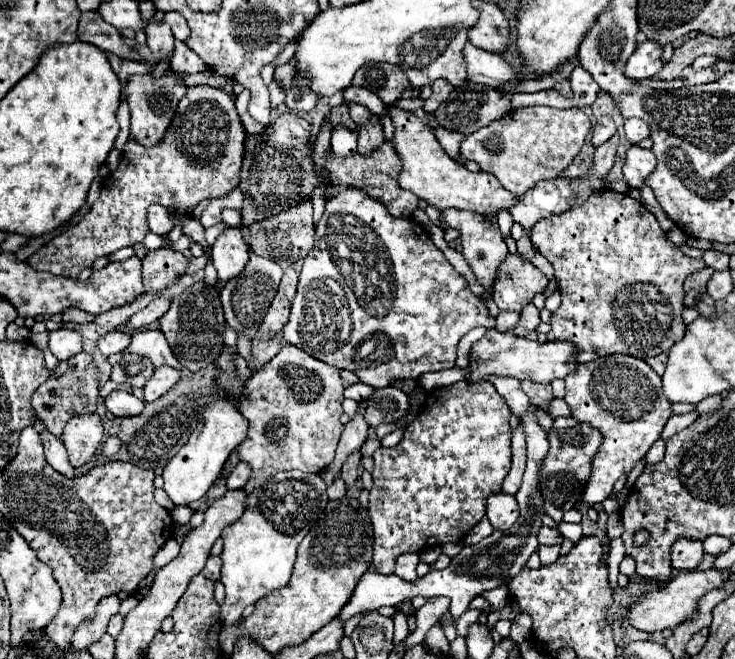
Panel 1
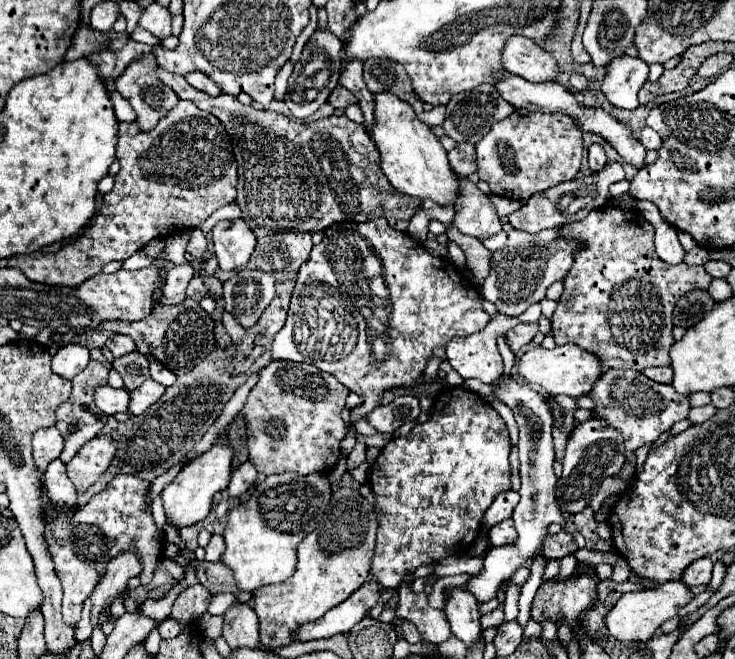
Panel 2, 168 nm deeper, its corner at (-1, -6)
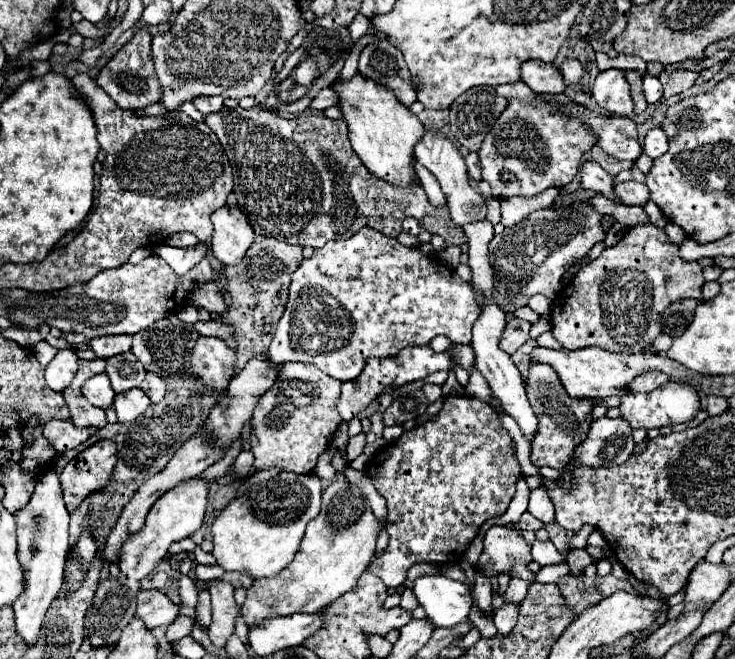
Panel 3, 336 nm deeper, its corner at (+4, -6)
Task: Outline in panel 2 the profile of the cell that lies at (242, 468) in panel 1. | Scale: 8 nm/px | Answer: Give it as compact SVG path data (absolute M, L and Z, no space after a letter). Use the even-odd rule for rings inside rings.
M250 461L242 463L232 473L232 479L230 479L230 485L228 485L228 493L232 497L240 497L244 491L250 489L250 485L256 481L256 477L258 477L258 471L254 469L254 465L250 465Z

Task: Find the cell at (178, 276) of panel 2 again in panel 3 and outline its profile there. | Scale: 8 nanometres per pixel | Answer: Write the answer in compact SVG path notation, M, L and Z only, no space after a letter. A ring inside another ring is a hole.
M199 241L193 247L169 247L169 245L157 245L153 249L157 255L161 255L169 267L177 275L185 275L189 269L193 269L203 257L211 255L211 245L205 241Z

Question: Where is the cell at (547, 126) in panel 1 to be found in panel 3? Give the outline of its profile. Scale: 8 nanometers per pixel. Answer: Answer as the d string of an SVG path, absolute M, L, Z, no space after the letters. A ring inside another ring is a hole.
M509 99L507 109L491 127L479 151L483 179L491 185L491 195L495 199L507 199L515 195L535 197L549 187L565 187L567 183L571 183L577 175L577 167L581 163L583 153L589 151L593 145L597 145L597 135L591 131L591 127L581 123L577 117L569 117L567 113L563 113L557 103L539 105L539 101L523 103L517 99Z

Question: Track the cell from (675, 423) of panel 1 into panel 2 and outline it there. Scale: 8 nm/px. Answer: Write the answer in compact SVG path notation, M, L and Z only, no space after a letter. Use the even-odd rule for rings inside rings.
M710 403L710 405L706 405L706 407L700 407L700 409L690 409L690 413L688 413L688 421L692 423L692 425L698 425L698 423L704 423L704 421L708 421L708 417L712 417L716 413L716 407Z

